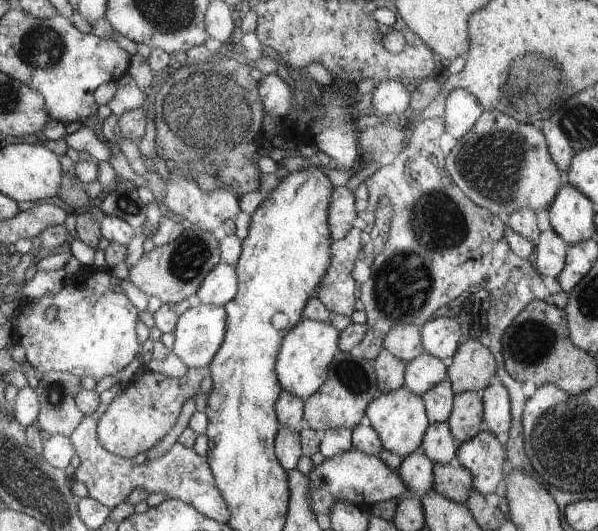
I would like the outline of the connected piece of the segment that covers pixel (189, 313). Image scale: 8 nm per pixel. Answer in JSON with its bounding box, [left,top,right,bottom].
[172,302,227,369]

